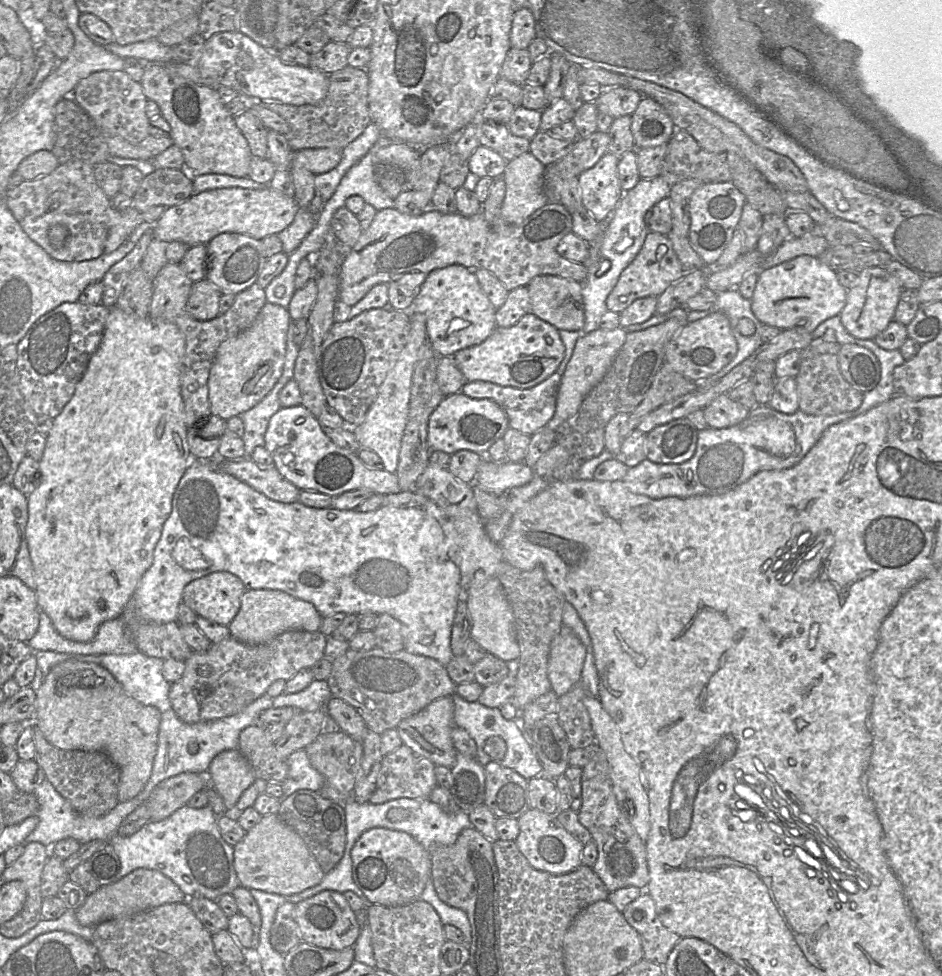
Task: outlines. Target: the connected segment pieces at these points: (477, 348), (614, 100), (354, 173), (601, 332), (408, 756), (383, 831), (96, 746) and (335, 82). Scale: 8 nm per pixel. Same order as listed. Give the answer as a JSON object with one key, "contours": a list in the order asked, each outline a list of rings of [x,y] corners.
{"contours":[[[[527,313],[513,326],[497,326],[484,342],[457,351],[453,358],[467,382],[485,381],[527,389],[551,376],[564,354],[559,330],[533,313]]],[[[616,86],[603,89],[594,103],[598,107],[598,112],[607,113],[615,119],[626,115],[631,116],[642,97],[643,95],[636,90]]],[[[384,135],[379,137],[369,152],[343,176],[336,191],[317,215],[317,221],[332,219],[335,212],[345,206],[346,200],[356,195],[362,197],[365,203],[372,205],[377,211],[394,207],[394,199],[387,196],[376,182],[373,164],[375,153],[390,144],[393,144],[392,139]]],[[[599,327],[592,332],[581,334],[561,378],[557,392],[555,413],[547,423],[550,429],[555,431],[564,421],[577,413],[585,397],[610,369],[626,340],[626,336],[627,332],[622,327],[617,327],[613,330]]],[[[402,744],[383,757],[376,789],[370,797],[369,803],[383,804],[398,798],[428,799],[431,791],[438,785],[435,767],[436,765],[432,761],[416,754],[409,746]]],[[[384,827],[369,829],[351,850],[352,876],[372,904],[402,906],[420,899],[431,879],[431,853],[410,834]]],[[[69,659],[54,666],[36,690],[34,727],[63,750],[105,752],[120,769],[118,801],[137,796],[148,782],[158,748],[160,712],[129,696],[105,668]]],[[[347,65],[327,75],[329,79],[327,94],[315,105],[295,106],[283,104],[278,100],[250,100],[279,114],[288,123],[290,131],[284,136],[294,152],[307,148],[343,150],[372,122],[368,108],[367,71]]]]}

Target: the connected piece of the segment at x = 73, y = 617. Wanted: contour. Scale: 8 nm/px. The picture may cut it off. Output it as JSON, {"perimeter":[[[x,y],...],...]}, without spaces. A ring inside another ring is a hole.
{"perimeter":[[[116,306],[111,307],[99,347],[90,358],[83,376],[76,384],[73,396],[60,414],[53,418],[52,428],[46,436],[45,450],[39,461],[39,483],[27,496],[28,521],[25,537],[33,566],[35,592],[40,611],[50,618],[56,631],[68,640],[88,642],[94,638],[102,623],[121,617],[132,603],[132,597],[141,578],[153,563],[154,550],[161,537],[163,525],[172,511],[175,490],[193,459],[187,441],[188,427],[185,423],[180,384],[181,363],[184,354],[185,335],[177,325],[149,316],[133,316]]]}

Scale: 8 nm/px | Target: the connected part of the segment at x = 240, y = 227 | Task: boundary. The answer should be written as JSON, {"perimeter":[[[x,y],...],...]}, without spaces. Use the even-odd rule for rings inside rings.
{"perimeter":[[[269,185],[259,189],[212,189],[194,194],[183,203],[166,208],[154,224],[153,237],[166,242],[179,241],[188,247],[207,245],[215,236],[225,232],[263,240],[287,228],[298,210],[294,197],[277,192]]]}

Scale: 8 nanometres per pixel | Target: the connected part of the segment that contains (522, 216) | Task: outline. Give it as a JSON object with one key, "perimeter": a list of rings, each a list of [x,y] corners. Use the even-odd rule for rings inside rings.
{"perimeter":[[[530,152],[507,162],[502,176],[506,192],[501,214],[508,223],[523,222],[548,202],[544,183],[545,167]]]}

